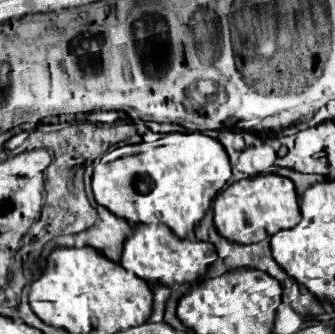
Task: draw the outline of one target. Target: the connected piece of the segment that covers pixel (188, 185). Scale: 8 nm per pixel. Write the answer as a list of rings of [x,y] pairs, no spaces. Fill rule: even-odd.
[[[172,132],[164,134],[156,142],[142,142],[142,144],[130,144],[114,148],[112,152],[106,152],[96,164],[92,174],[92,190],[94,198],[100,206],[106,206],[112,214],[128,220],[128,222],[144,222],[150,224],[152,220],[160,220],[162,224],[170,226],[172,232],[180,238],[188,238],[194,230],[194,226],[204,218],[206,210],[212,206],[214,196],[224,188],[224,184],[230,180],[232,168],[228,154],[224,152],[224,146],[202,132]]]

